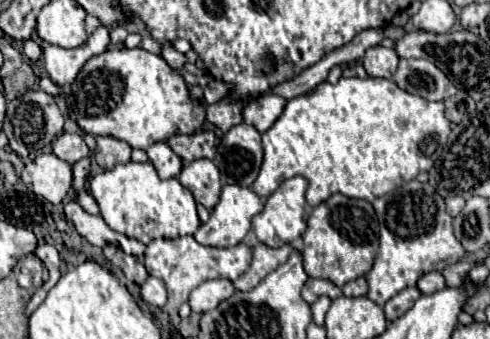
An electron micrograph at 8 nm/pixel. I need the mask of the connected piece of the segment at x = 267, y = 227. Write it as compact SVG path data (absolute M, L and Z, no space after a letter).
M294 176L290 180L284 180L284 184L280 184L280 188L266 200L264 210L252 218L252 230L256 232L260 242L264 242L270 248L280 248L304 234L308 220L306 198L304 198L306 188L308 188L308 180L302 176Z

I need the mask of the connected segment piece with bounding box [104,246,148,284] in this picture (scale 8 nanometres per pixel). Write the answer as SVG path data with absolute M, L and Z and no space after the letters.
M106 246L106 248L104 248L104 256L106 256L114 266L118 266L118 268L126 274L128 280L132 280L132 282L136 282L136 284L144 284L144 282L146 282L148 272L146 272L144 262L142 262L140 258L136 258L136 256L132 256L132 254L126 254L126 252L122 252L120 248L116 248L116 246Z

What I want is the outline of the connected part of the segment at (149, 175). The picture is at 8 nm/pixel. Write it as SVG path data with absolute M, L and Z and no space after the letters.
M150 162L118 164L112 170L104 170L104 172L96 174L94 178L90 178L90 194L96 198L100 212L102 212L102 218L112 230L116 230L128 238L136 238L144 244L148 244L152 238L176 238L193 235L200 226L194 196L176 178L162 180Z

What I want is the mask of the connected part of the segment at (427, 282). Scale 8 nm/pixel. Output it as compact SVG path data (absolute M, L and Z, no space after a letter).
M428 272L418 280L416 286L420 288L422 294L434 294L434 292L446 288L446 278L442 272Z

